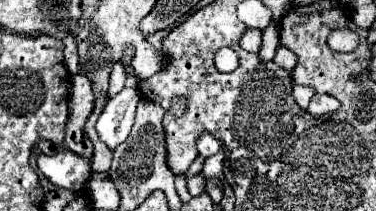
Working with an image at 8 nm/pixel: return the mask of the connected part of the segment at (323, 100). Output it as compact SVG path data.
M315 93L313 99L311 99L311 103L309 103L309 109L307 109L307 111L309 111L313 117L319 117L319 115L325 115L325 113L335 113L335 111L339 111L339 105L341 105L341 103L339 103L335 97Z

